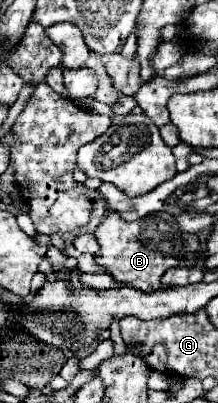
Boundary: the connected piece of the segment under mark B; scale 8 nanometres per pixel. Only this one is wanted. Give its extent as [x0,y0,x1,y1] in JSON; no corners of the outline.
[95,211,197,293]

